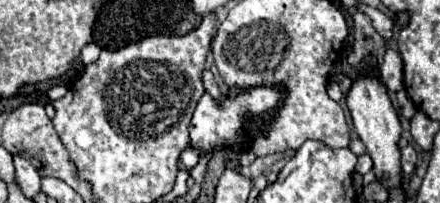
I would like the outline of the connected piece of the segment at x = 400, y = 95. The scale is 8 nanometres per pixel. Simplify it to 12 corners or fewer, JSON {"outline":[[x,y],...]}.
{"outline":[[405,89],[397,91],[399,109],[405,119],[415,115],[415,105]]}

